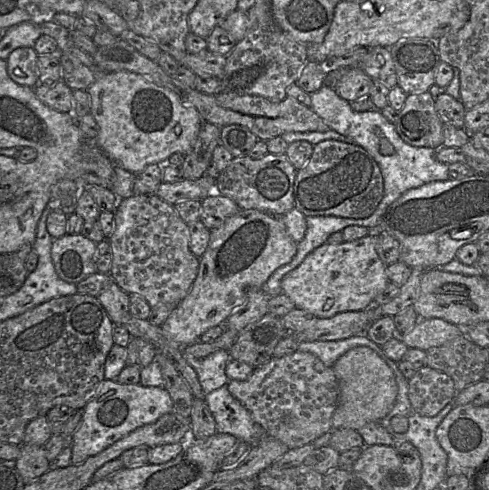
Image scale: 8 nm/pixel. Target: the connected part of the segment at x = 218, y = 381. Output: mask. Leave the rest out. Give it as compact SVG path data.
M218 350L203 359L194 358L184 351L187 363L195 370L204 395L227 386L226 366L231 360L229 351Z

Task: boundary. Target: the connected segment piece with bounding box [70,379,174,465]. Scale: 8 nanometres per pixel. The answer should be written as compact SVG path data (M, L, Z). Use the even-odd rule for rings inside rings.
M105 379L84 408L82 420L70 446L72 464L83 463L137 428L154 423L163 415L172 413L173 410L172 398L164 387L126 385Z

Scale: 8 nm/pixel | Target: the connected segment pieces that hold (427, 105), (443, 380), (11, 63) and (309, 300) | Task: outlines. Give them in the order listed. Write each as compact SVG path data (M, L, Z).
M429 91L407 95L395 122L399 136L415 147L443 147L443 125Z
M428 366L417 369L408 383L412 408L422 416L436 416L456 396L452 378Z
M20 47L13 50L6 60L10 78L19 85L36 87L39 84L37 59L34 48Z
M369 233L353 241L319 246L283 277L282 293L292 300L296 308L317 318L330 318L346 311L361 311L374 305L375 297L389 283L387 266L376 251L378 234Z

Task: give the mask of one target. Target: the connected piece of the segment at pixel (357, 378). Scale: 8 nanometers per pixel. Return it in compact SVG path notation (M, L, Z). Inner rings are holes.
M357 346L338 358L333 370L339 385L339 400L332 417L332 428L358 430L370 422L378 422L393 408L398 386L392 369L371 348Z

